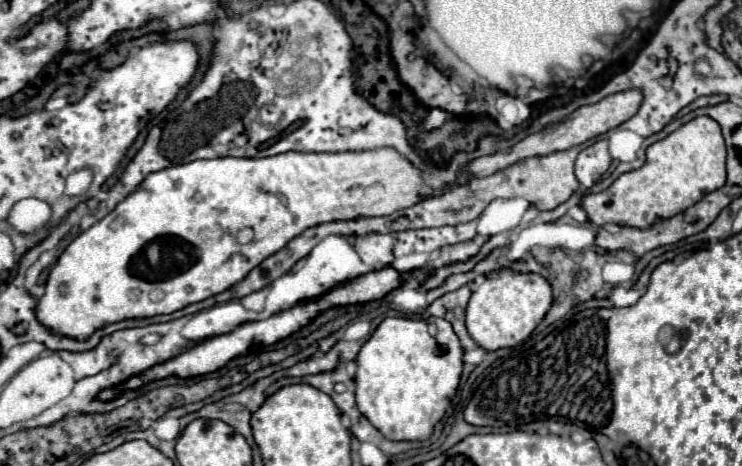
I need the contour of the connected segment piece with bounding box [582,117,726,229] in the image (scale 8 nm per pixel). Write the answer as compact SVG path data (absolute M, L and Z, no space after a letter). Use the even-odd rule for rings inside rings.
M696 117L670 133L666 139L654 143L646 151L646 163L630 173L620 175L606 191L592 193L582 199L582 207L588 213L588 221L596 227L604 227L606 223L622 223L628 227L648 229L656 221L670 219L672 215L680 215L680 211L686 211L692 207L692 203L698 203L704 195L720 189L726 183L726 145L720 131L720 125L710 117Z

